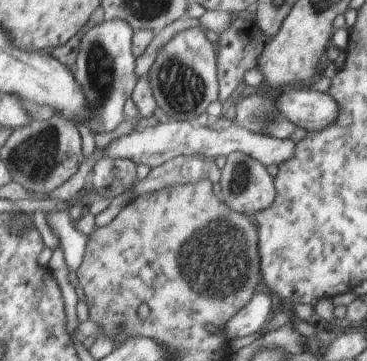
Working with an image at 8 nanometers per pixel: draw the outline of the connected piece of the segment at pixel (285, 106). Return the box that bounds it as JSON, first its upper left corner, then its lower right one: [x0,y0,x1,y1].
[274,85,337,130]

